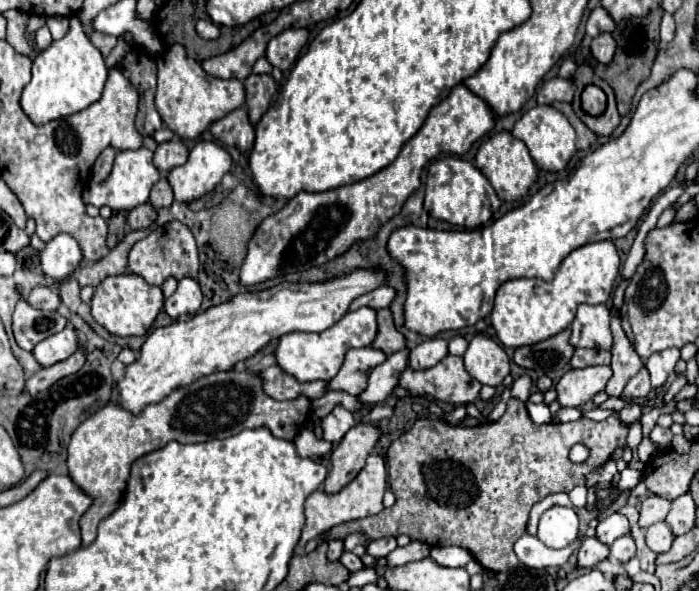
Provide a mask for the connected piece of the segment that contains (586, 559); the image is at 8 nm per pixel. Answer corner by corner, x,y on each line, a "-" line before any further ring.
595,536
585,538
577,552
577,566
579,568
595,568
595,564
605,560
607,556
609,556
609,548
605,544
601,544

